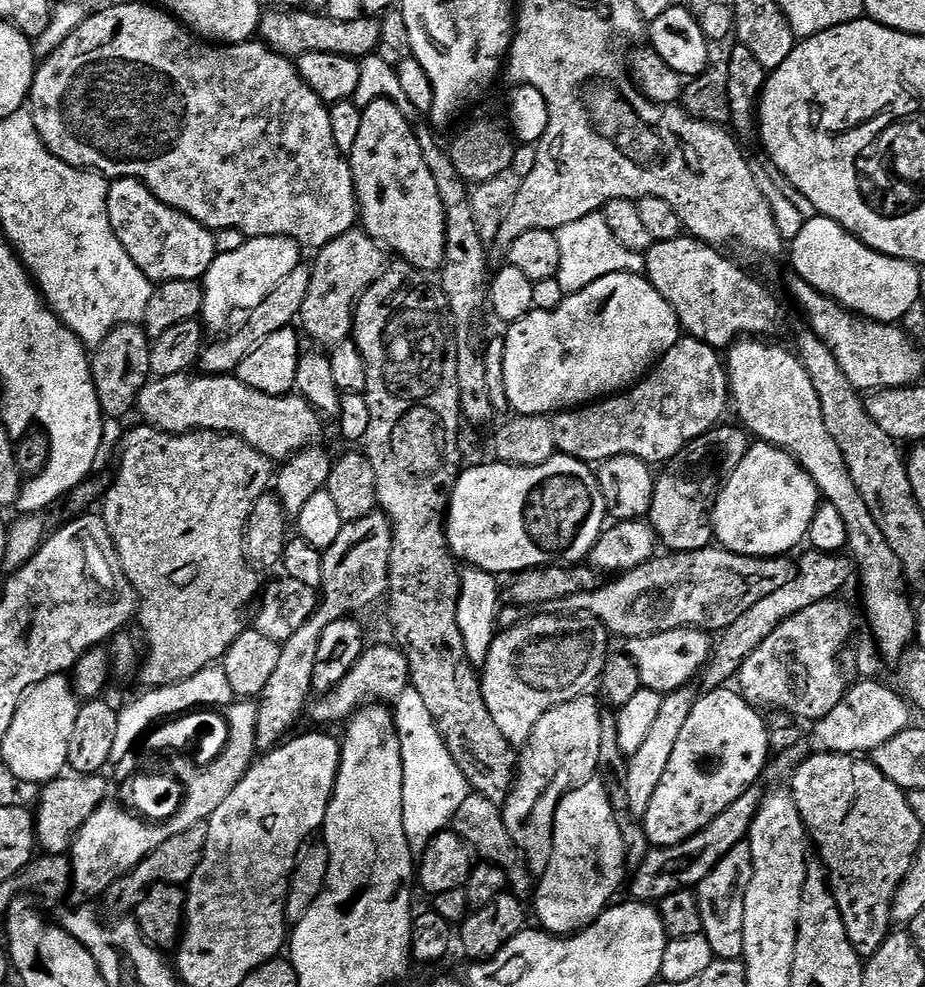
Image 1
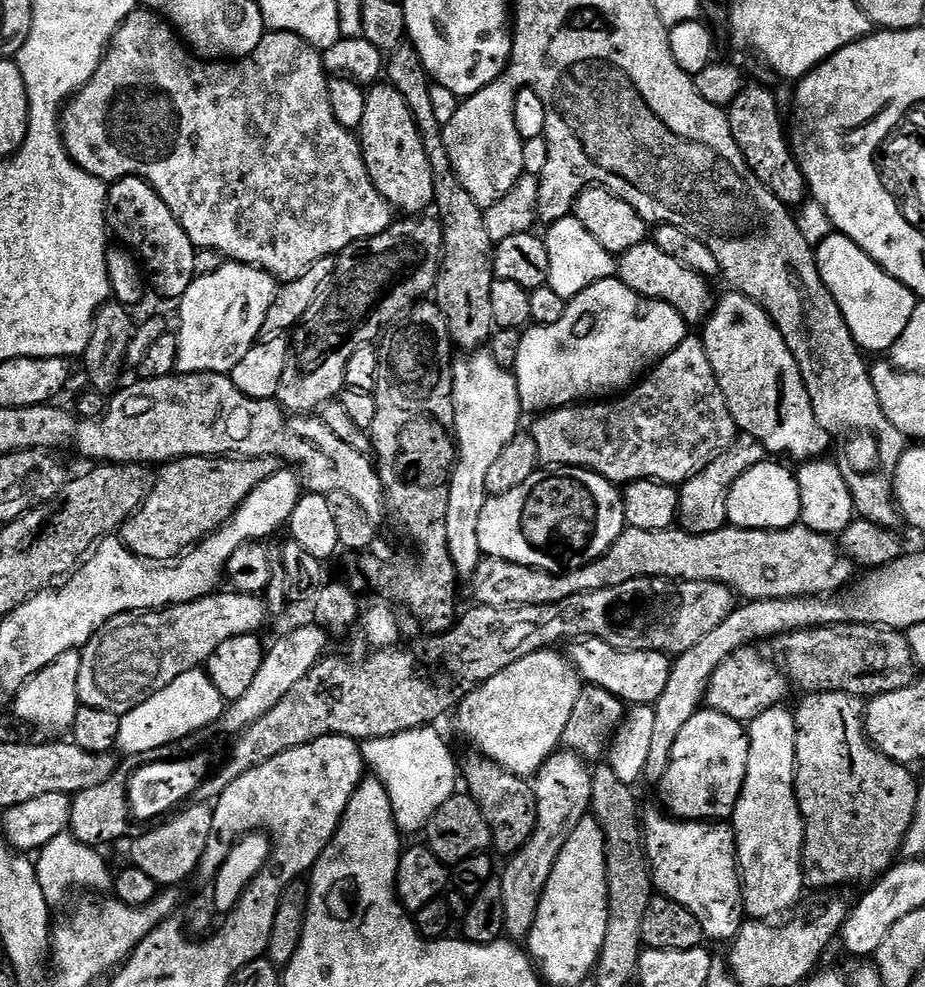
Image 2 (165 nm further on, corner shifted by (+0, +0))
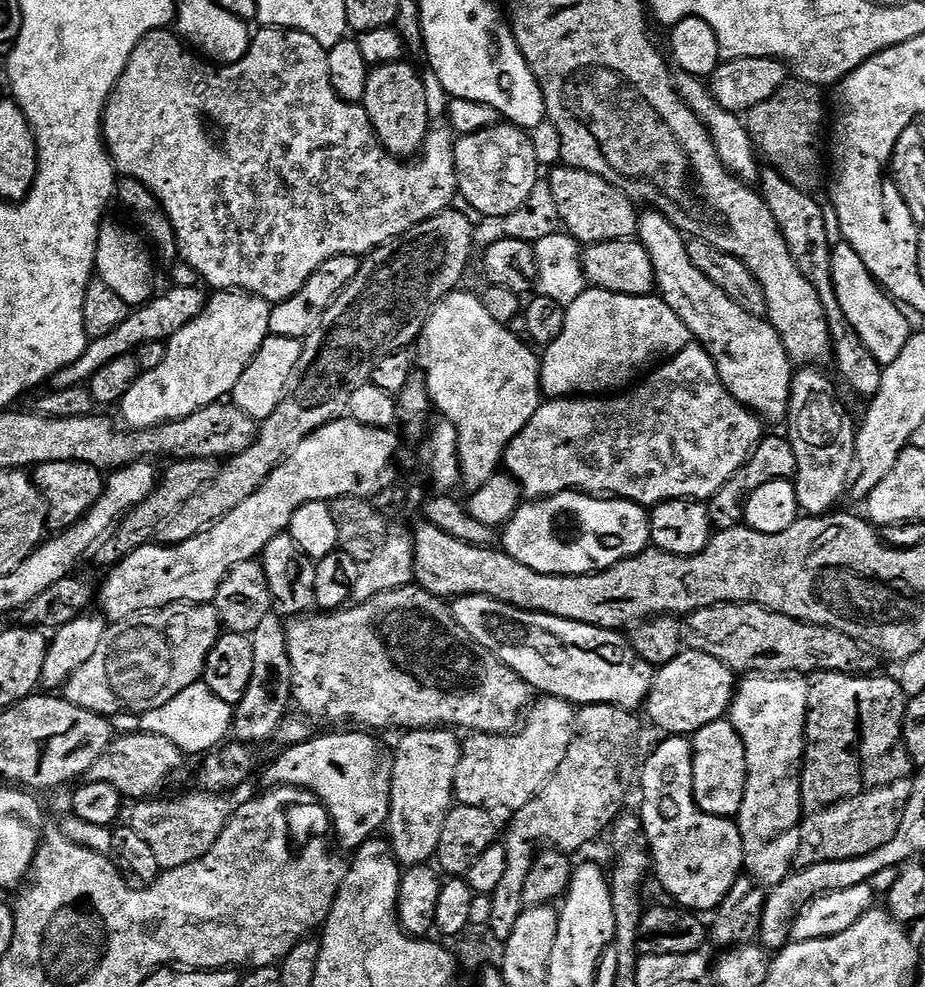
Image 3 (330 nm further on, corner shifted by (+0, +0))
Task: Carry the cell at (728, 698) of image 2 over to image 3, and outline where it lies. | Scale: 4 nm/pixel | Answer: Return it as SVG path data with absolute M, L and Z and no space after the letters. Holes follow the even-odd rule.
M680 650L672 660L655 669L642 712L664 734L687 737L695 734L702 726L725 719L729 715L729 705L737 683L732 669L718 662L718 658L701 652Z

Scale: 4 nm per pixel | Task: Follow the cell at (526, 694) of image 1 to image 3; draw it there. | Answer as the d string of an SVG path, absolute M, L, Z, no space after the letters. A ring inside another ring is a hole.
M544 694L539 699L527 709L526 719L519 730L511 734L482 732L469 735L469 740L463 741L452 787L456 804L489 810L515 810L523 806L552 775L562 762L572 737L574 708L557 696Z

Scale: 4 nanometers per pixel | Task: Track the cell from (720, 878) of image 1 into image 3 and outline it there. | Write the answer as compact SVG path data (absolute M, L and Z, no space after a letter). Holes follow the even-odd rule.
M669 735L664 738L664 741L649 754L644 760L644 769L640 772L640 808L638 807L638 815L642 826L644 827L644 833L648 839L648 850L650 853L650 864L654 869L654 878L656 874L656 880L664 887L664 892L668 896L673 896L675 903L681 908L687 908L697 914L705 914L704 912L711 913L716 910L719 905L730 893L731 887L734 886L737 879L742 876L745 871L744 866L744 847L742 846L742 834L740 833L739 823L735 819L726 816L711 816L706 814L696 805L696 799L692 793L692 741L691 739L683 736Z

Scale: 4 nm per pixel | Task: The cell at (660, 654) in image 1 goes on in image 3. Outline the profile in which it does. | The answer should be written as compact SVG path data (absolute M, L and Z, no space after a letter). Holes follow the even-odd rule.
M488 595L457 596L450 607L458 626L475 644L506 662L537 693L557 696L573 706L613 704L629 710L639 709L648 696L653 665L632 649L631 639L623 631L527 612Z

